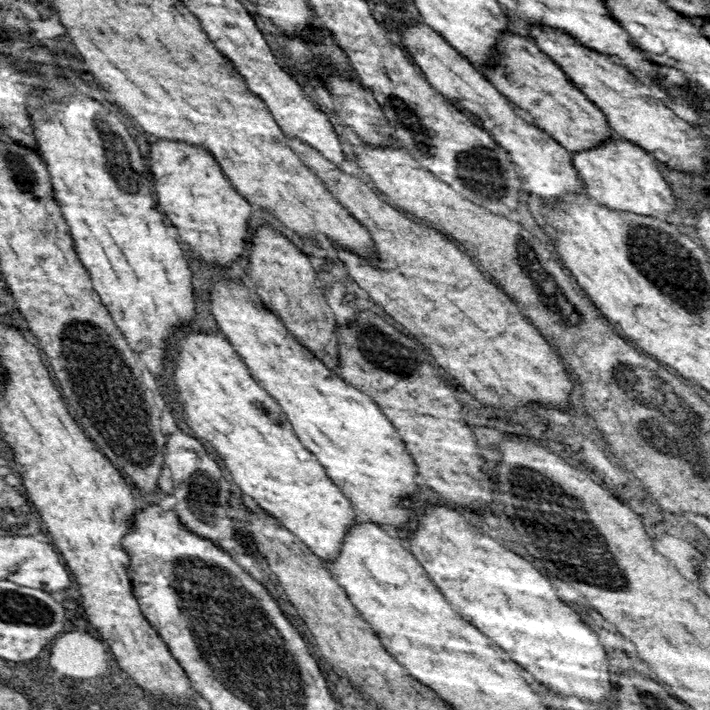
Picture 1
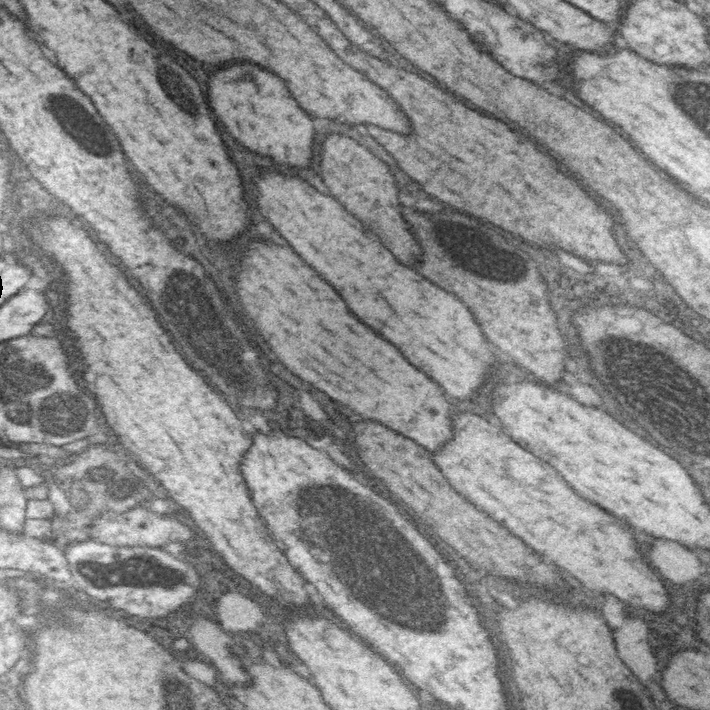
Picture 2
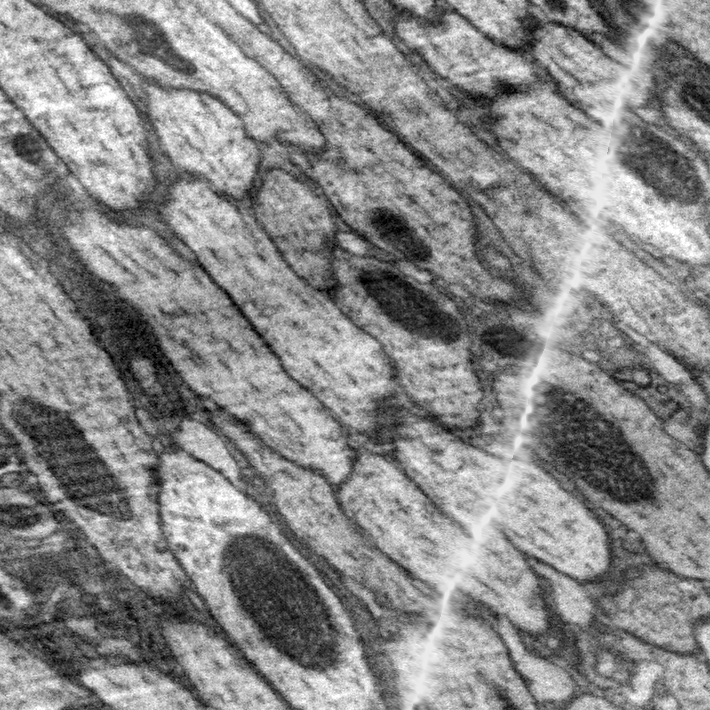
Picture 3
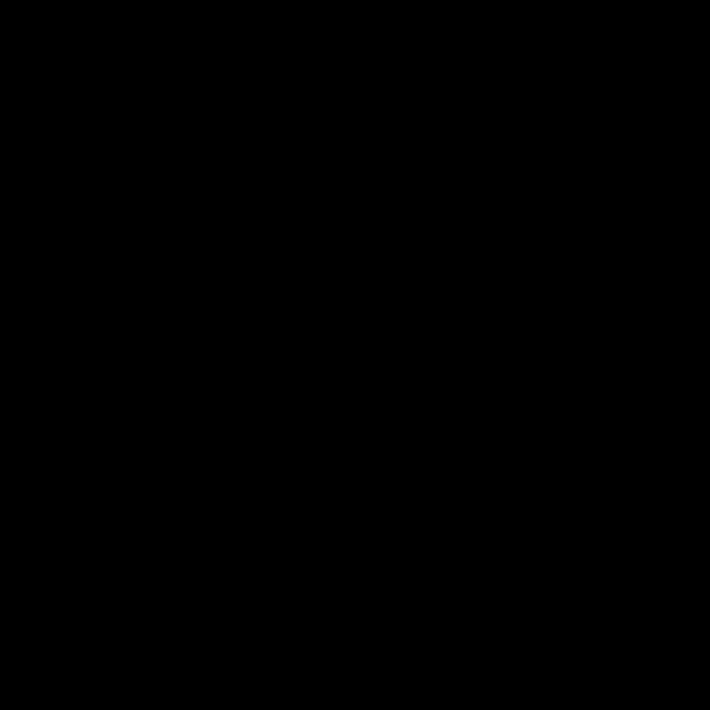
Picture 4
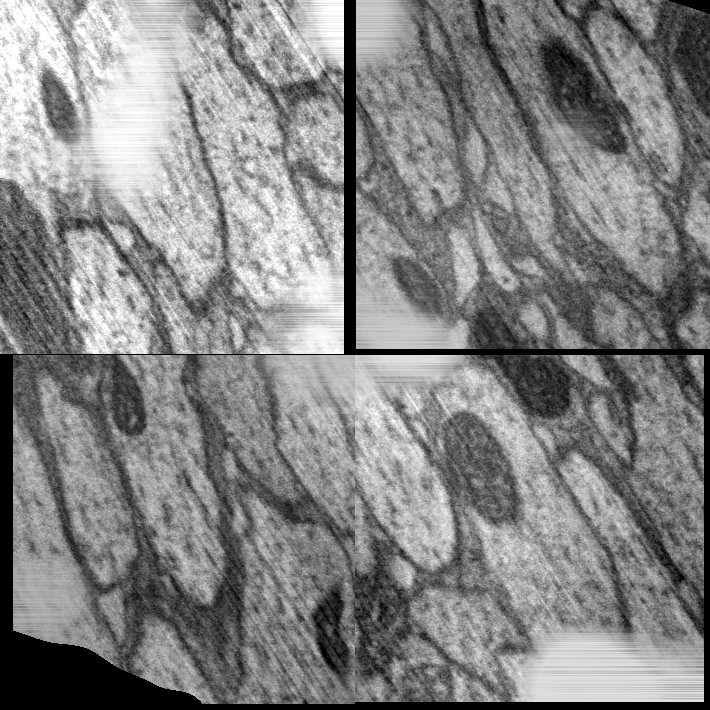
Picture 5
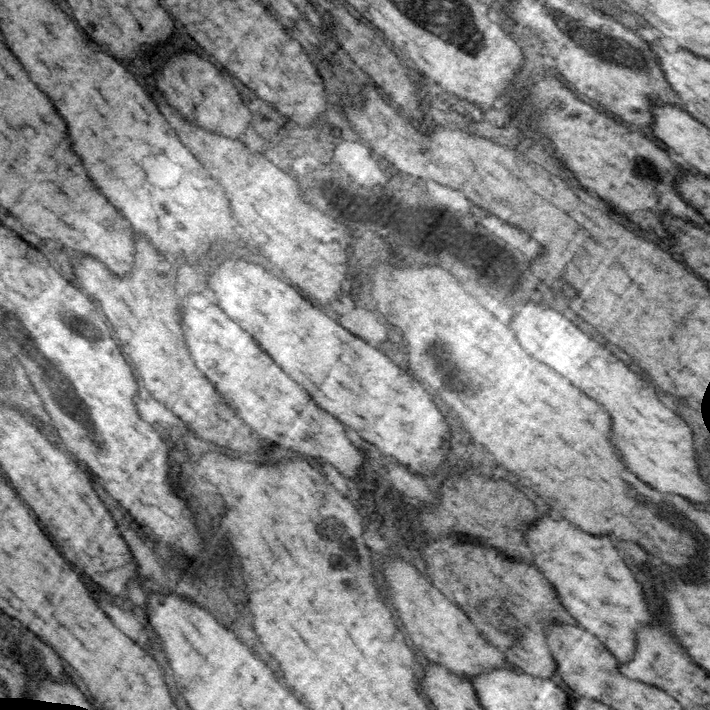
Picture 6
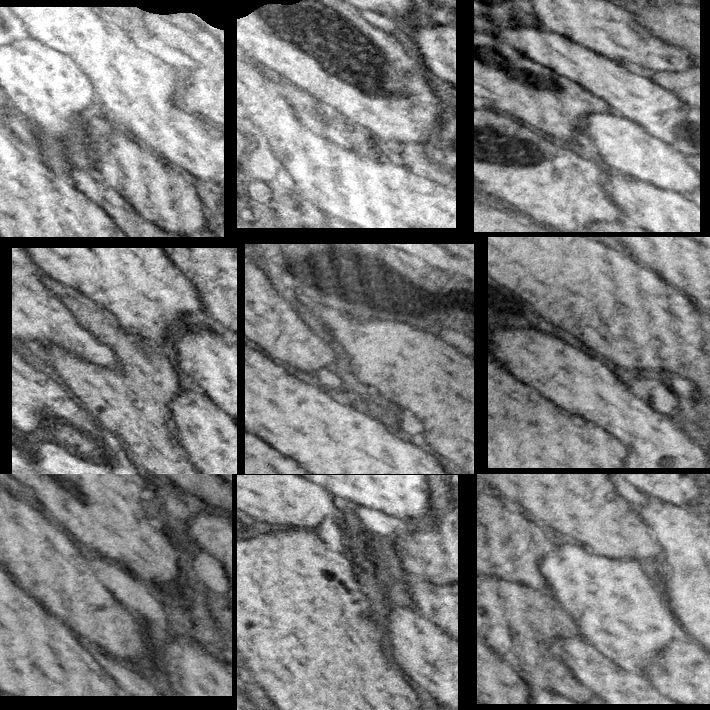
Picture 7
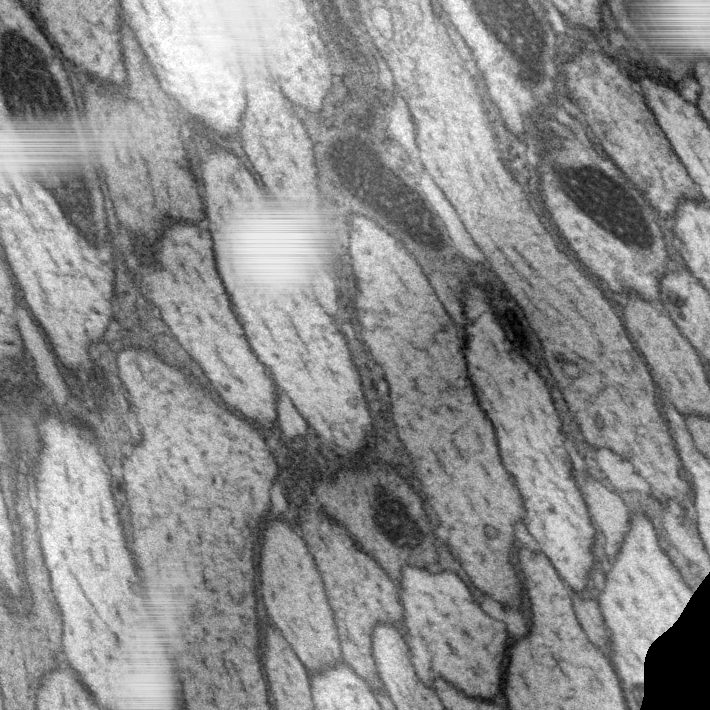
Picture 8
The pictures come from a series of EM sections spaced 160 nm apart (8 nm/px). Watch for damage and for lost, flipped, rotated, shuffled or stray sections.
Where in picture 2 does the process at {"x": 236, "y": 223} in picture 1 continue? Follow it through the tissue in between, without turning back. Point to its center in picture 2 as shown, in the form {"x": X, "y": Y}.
{"x": 257, "y": 108}

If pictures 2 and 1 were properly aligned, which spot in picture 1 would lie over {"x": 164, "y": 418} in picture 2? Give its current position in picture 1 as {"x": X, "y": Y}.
{"x": 37, "y": 453}

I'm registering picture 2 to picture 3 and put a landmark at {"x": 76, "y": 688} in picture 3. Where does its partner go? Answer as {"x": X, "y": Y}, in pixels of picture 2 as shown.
{"x": 156, "y": 649}

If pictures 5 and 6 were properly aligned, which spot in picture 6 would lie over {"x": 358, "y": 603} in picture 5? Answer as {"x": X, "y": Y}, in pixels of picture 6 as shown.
{"x": 404, "y": 551}

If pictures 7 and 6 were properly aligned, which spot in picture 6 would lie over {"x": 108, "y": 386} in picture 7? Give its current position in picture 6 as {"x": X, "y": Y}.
{"x": 87, "y": 251}

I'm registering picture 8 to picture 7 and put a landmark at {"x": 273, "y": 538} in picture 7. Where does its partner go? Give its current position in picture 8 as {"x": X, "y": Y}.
{"x": 234, "y": 443}

